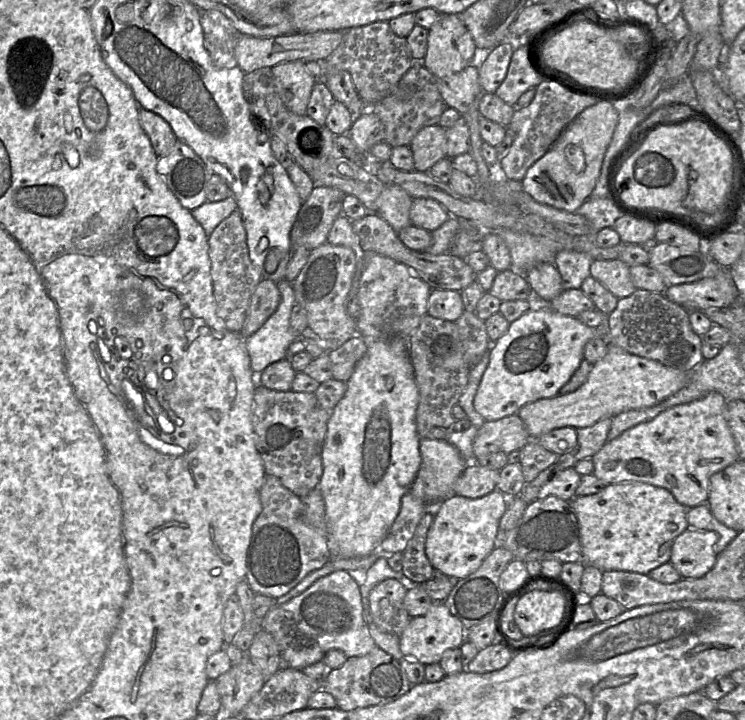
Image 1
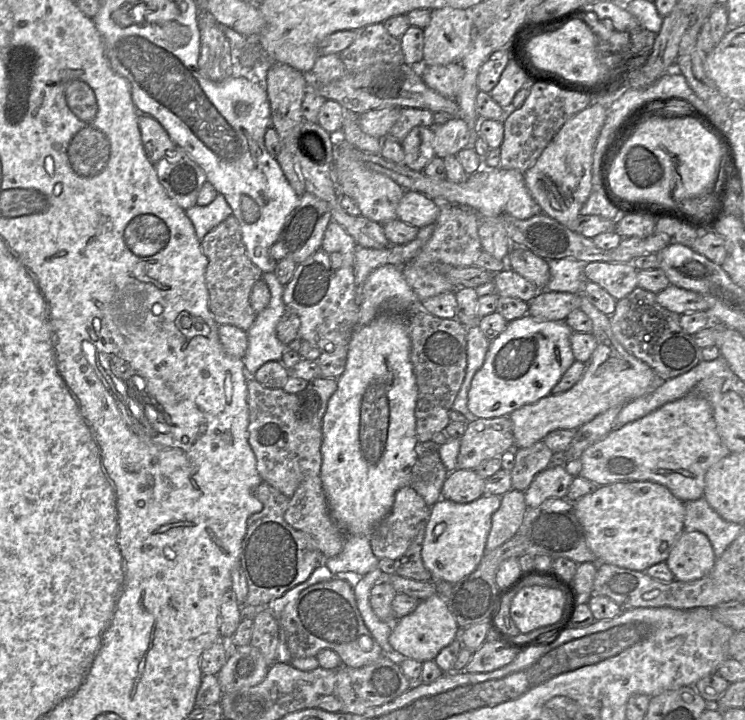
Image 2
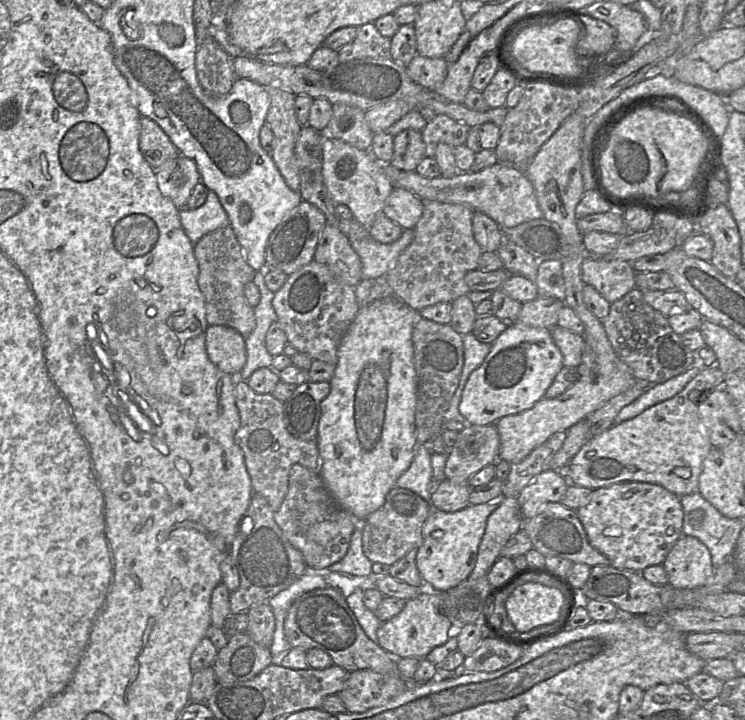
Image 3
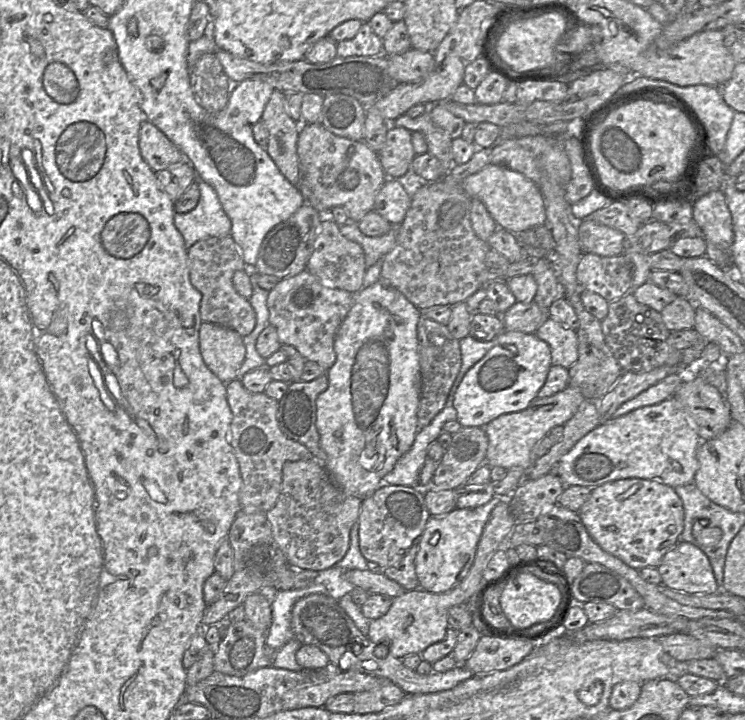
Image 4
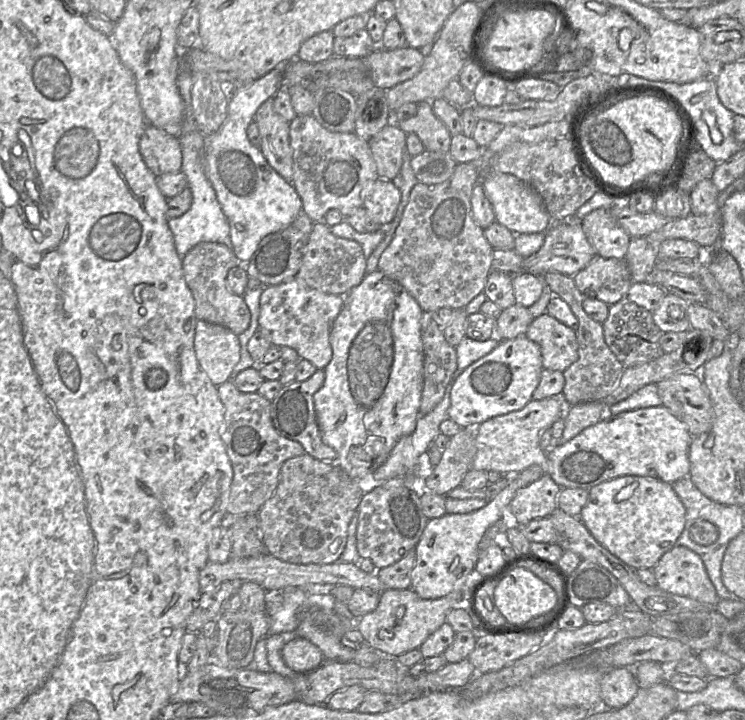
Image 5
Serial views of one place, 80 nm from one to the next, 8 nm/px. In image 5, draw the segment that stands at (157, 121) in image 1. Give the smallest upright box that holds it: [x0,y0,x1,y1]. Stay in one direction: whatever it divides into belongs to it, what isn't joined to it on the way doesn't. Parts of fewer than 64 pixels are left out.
[139,125,181,177]

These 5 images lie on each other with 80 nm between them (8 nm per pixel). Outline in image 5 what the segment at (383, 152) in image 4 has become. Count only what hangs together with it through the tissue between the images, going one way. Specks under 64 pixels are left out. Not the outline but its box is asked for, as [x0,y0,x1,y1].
[368,122,407,180]

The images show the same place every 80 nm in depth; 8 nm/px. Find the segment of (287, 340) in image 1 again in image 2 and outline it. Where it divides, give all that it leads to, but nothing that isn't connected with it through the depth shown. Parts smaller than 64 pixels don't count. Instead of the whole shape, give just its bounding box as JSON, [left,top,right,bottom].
[243,272,288,377]

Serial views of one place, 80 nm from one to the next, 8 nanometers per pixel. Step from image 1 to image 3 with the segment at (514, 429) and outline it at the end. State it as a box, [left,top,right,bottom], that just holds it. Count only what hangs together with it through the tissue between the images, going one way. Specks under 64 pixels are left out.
[445,424,500,483]

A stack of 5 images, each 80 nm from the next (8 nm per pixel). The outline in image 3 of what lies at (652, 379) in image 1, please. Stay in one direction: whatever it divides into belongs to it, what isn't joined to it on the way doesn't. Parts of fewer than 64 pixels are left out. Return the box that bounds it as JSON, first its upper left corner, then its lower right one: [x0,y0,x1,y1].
[495,255,637,464]

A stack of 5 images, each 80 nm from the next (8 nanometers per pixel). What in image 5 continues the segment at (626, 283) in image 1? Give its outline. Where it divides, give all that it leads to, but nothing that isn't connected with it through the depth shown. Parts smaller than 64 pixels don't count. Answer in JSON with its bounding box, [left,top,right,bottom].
[572,255,632,305]

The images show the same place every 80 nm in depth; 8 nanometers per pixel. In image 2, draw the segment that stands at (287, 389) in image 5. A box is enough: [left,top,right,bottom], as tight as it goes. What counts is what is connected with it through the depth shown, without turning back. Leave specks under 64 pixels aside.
[298,378,337,426]

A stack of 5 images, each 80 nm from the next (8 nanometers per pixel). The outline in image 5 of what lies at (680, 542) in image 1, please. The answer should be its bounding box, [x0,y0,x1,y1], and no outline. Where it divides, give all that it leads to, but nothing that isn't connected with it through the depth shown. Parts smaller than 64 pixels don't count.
[652,545,719,608]

